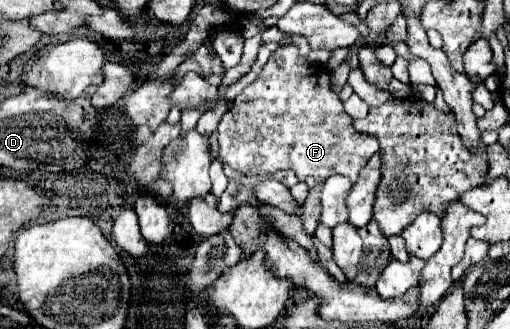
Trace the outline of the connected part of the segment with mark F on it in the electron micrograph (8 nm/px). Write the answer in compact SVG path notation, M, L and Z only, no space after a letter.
M280 45L264 65L260 77L236 97L232 109L218 125L218 143L218 157L242 173L274 173L280 169L290 169L300 181L306 177L330 177L340 173L352 183L358 179L358 173L368 159L380 149L376 137L354 129L354 119L344 111L340 95L332 91L330 71L322 65L308 63L306 57L298 55L294 45Z

